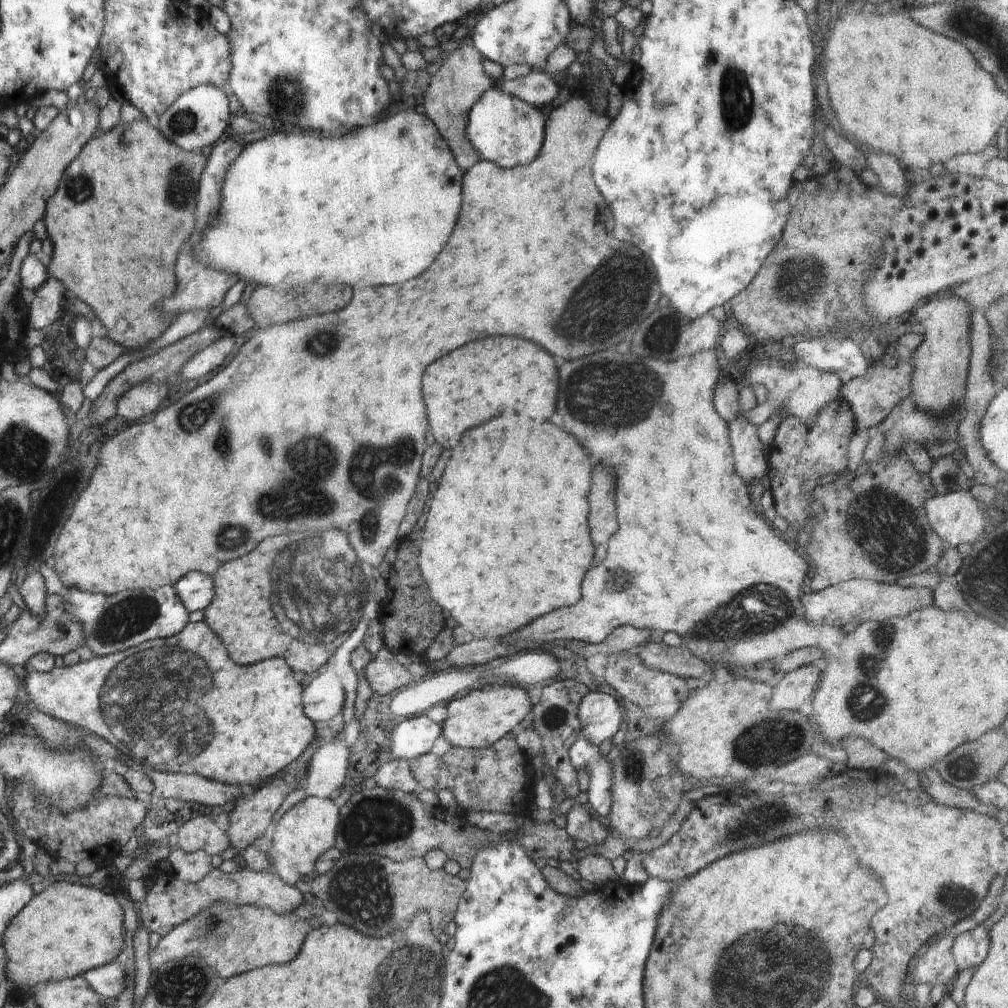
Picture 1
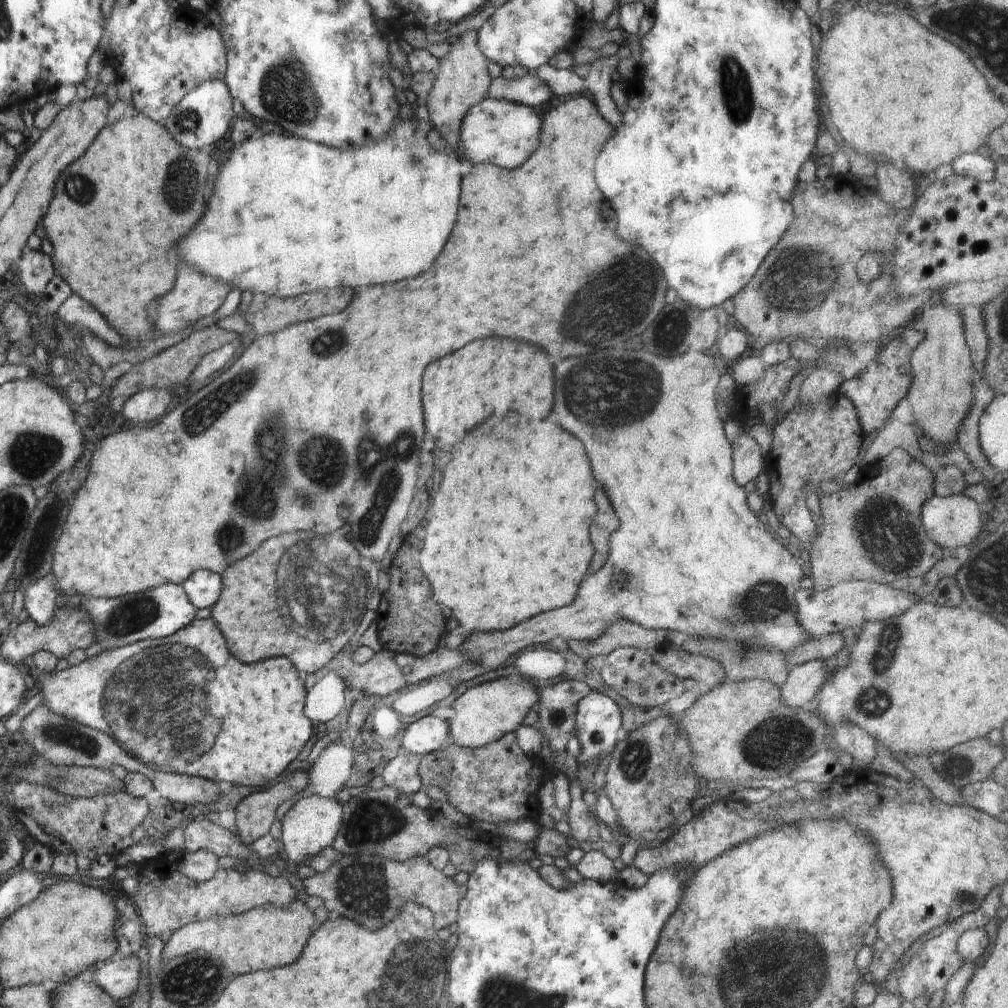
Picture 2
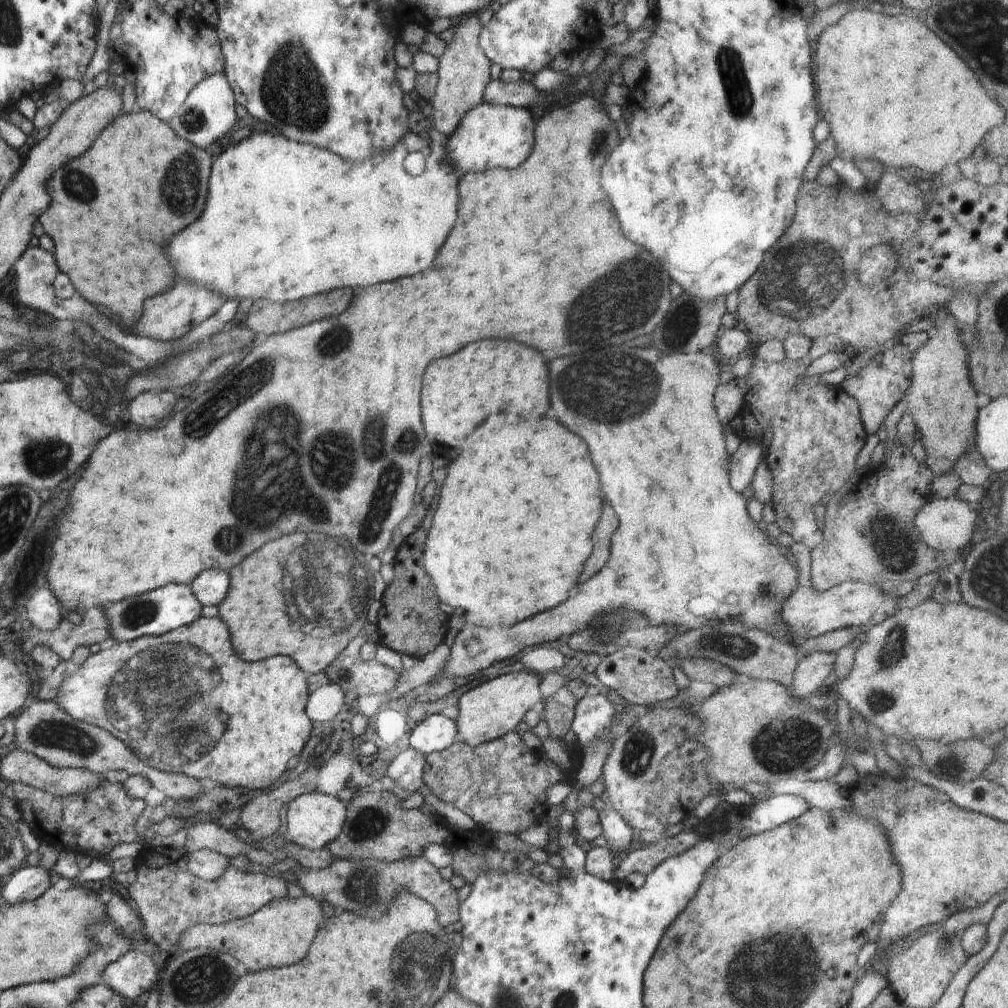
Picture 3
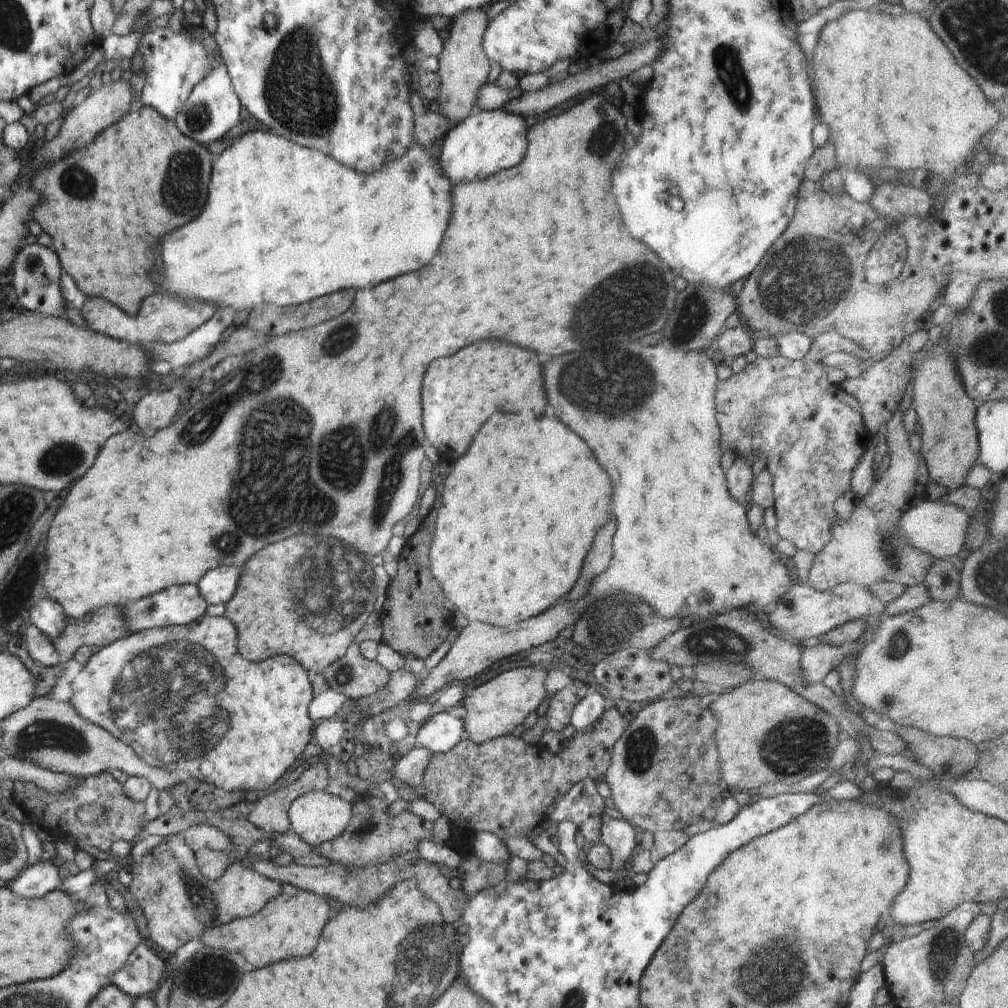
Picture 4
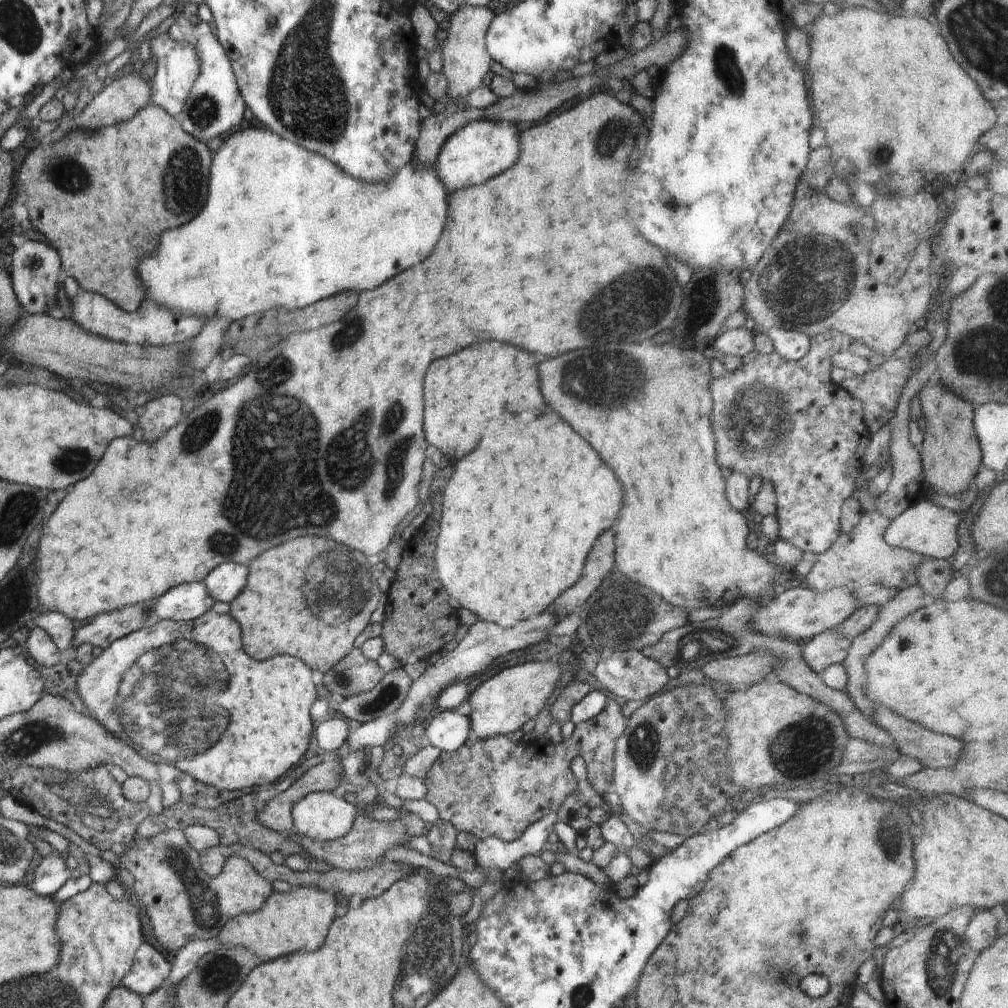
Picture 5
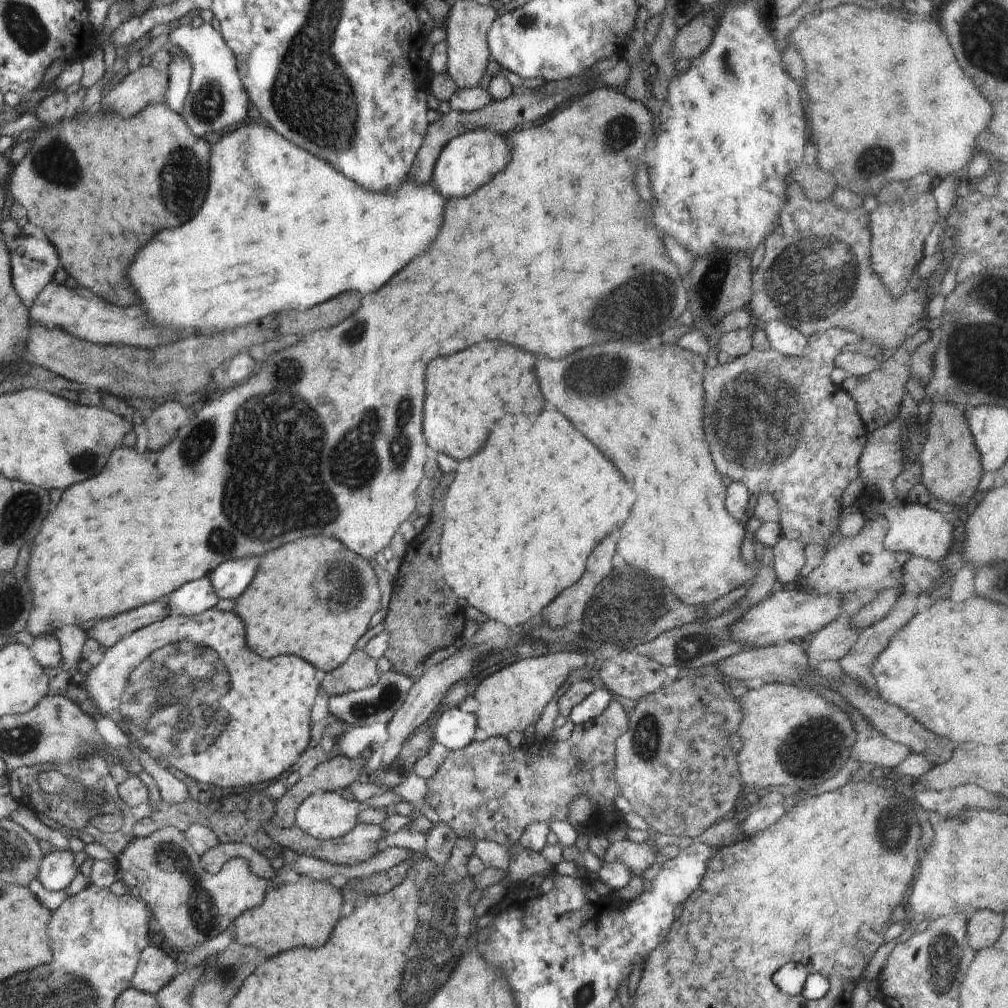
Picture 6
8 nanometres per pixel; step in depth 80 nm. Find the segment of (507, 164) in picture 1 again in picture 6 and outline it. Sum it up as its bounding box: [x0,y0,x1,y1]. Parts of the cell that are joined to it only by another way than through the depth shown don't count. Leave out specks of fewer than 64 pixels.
[431,129,511,198]

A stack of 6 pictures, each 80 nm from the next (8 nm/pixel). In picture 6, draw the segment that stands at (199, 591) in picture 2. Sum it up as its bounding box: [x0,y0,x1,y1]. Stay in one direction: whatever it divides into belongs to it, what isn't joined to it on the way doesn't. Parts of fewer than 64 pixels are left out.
[210,555,260,599]

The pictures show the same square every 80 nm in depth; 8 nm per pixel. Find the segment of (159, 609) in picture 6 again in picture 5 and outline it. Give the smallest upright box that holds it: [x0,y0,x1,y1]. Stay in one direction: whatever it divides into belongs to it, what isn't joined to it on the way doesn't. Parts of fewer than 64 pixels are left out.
[74,604,149,648]

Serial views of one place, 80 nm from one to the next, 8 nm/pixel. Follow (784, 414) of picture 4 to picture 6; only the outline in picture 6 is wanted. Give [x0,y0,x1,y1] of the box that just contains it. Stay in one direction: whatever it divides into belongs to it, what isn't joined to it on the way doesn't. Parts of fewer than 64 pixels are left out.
[704,327,867,550]

